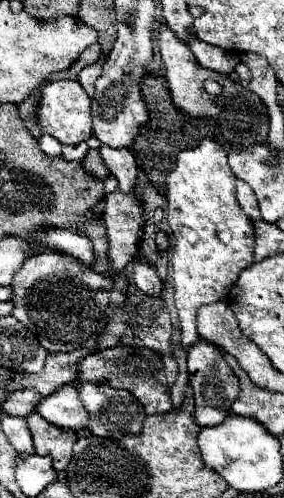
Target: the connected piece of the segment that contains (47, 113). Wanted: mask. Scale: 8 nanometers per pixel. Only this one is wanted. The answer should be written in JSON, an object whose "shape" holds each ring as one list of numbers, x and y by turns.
{"shape":[[77,80,45,84,37,108,37,118,43,126,43,132,55,136,61,144,77,144,91,138,91,98,85,94]]}

